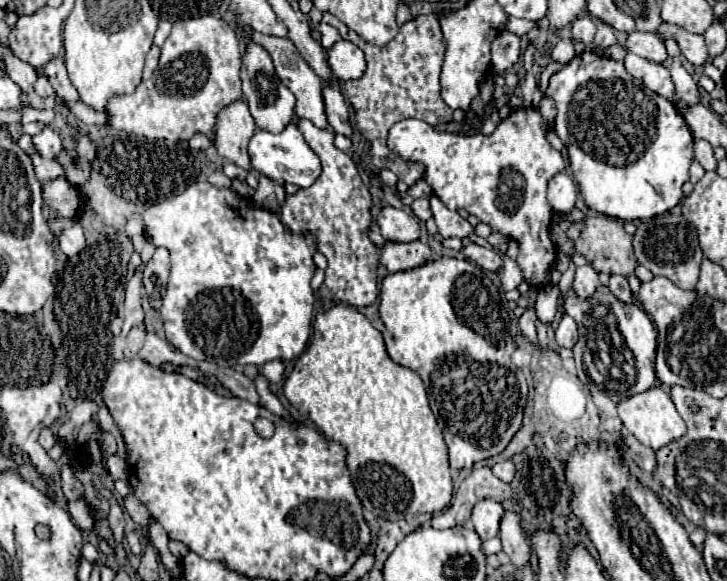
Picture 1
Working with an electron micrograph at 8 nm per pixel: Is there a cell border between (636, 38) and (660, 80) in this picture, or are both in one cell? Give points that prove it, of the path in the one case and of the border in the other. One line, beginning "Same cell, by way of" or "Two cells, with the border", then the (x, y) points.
Two cells, with the border (627, 51), (631, 51), (632, 53), (639, 55), (640, 57), (644, 57), (644, 59), (649, 59), (650, 61), (655, 61), (656, 63), (663, 63)

